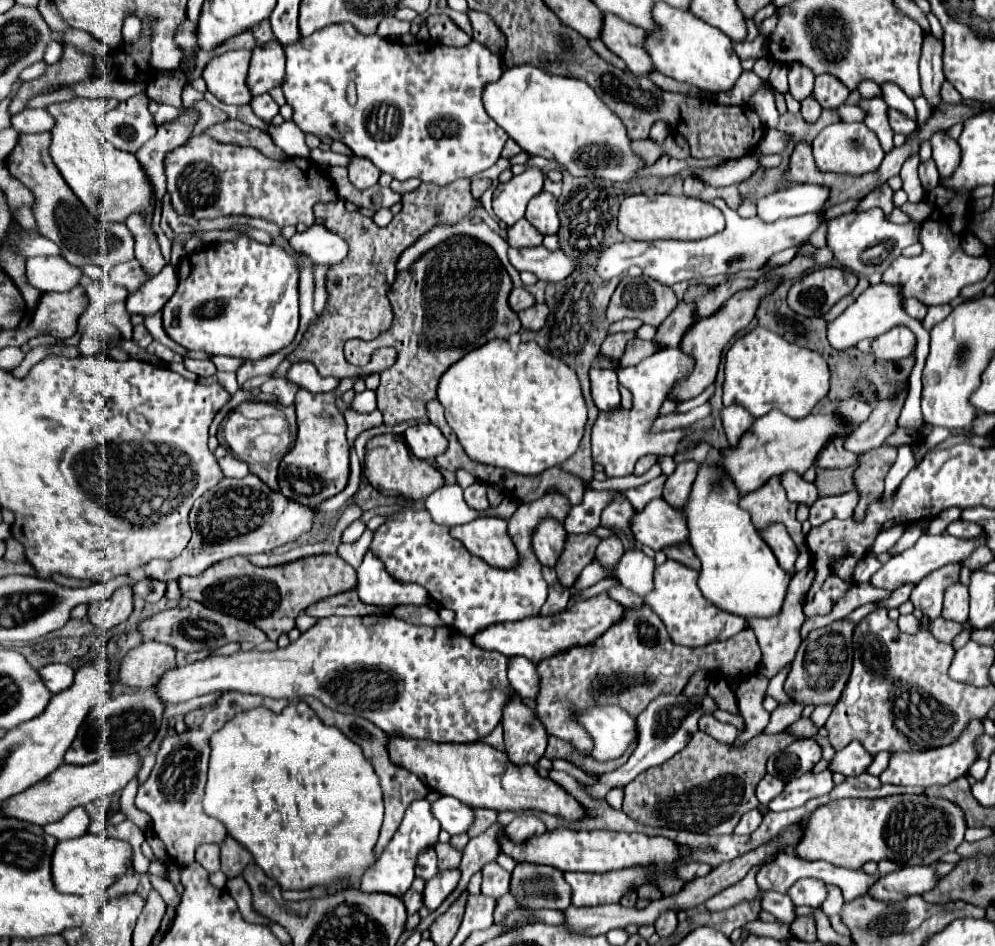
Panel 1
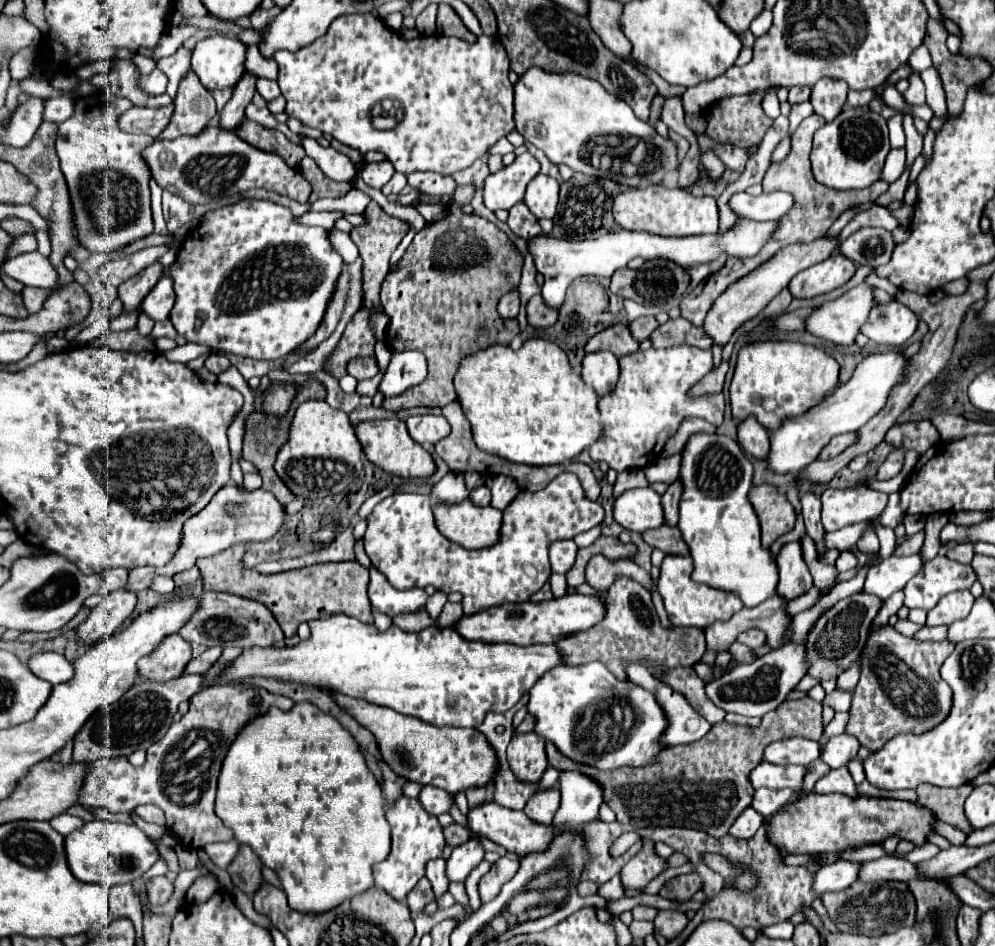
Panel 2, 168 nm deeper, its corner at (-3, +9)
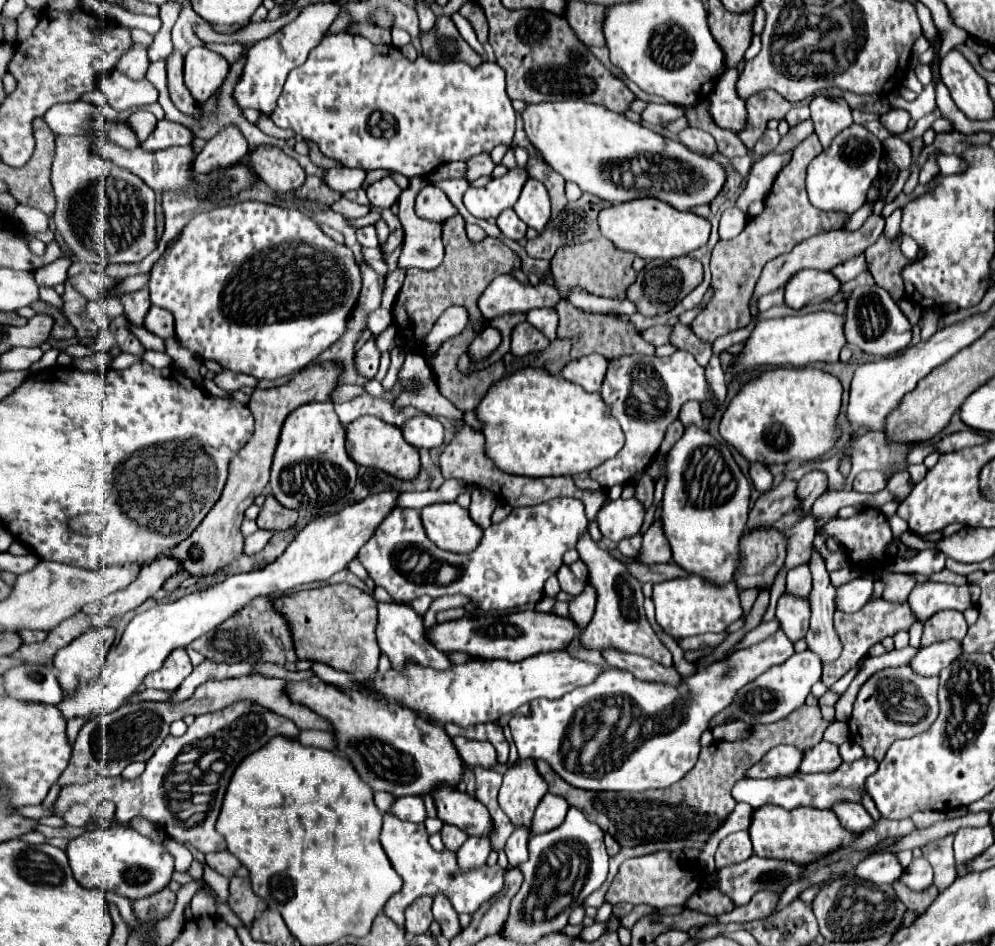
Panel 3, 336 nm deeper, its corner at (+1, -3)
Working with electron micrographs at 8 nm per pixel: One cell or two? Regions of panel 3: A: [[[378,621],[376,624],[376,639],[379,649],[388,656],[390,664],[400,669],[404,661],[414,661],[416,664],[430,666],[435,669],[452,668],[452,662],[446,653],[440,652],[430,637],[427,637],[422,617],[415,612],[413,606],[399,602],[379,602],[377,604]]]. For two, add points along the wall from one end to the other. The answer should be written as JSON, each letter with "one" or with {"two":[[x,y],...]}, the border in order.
{"A":"one"}

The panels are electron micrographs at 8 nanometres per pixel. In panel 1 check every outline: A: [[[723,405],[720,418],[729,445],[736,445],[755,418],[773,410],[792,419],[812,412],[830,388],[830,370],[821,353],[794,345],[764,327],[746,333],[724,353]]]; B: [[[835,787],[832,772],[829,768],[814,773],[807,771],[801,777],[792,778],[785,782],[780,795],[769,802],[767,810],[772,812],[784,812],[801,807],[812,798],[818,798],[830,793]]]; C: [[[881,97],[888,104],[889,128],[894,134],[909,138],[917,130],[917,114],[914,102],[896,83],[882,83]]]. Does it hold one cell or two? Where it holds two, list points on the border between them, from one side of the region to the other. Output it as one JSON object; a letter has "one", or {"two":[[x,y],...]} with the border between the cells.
{"A":{"two":[[724,406],[733,403],[740,404],[755,417]]},"B":"one","C":{"two":[[888,108],[895,108],[916,121]]}}

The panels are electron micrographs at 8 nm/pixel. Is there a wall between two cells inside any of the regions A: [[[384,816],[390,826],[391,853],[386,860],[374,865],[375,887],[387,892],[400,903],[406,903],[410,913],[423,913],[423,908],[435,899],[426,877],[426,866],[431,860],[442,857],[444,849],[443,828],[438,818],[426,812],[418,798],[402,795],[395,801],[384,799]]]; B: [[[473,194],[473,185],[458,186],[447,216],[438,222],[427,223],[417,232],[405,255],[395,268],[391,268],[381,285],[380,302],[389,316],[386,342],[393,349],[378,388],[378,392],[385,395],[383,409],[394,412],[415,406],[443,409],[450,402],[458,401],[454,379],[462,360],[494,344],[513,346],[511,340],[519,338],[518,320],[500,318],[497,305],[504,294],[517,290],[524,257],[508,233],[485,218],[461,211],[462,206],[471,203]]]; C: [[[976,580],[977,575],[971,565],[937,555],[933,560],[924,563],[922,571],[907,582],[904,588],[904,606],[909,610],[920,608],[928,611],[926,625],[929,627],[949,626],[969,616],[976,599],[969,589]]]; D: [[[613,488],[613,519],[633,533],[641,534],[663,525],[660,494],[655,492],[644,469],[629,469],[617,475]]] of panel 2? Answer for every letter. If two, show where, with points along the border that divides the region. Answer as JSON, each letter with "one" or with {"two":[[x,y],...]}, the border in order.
{"A":{"two":[[425,877],[408,892],[405,899],[406,902]]},"B":{"two":[[393,350],[417,349],[426,359],[427,375],[415,386],[385,397]]},"C":{"two":[[968,590],[958,589],[945,594],[928,611]]},"D":{"two":[[649,485],[627,489],[615,498]]}}

